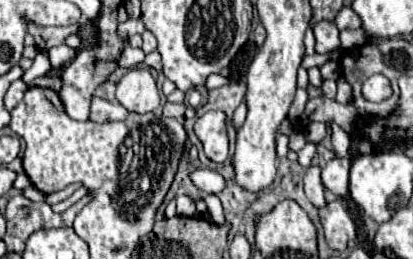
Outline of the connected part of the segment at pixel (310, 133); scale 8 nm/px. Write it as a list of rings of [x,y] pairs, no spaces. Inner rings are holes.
[[[309,124],[305,130],[305,138],[313,142],[321,142],[325,134],[327,134],[327,124]]]

